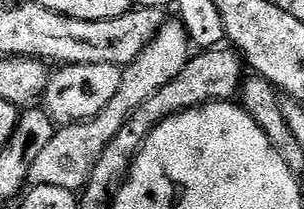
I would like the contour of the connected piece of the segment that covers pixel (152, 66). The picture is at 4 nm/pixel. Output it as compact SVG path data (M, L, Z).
M177 18L166 19L164 26L143 50L143 54L139 54L135 62L124 65L119 90L111 97L111 102L107 102L107 106L103 106L103 110L99 110L99 114L95 114L90 120L66 124L54 131L51 142L47 142L47 146L43 146L39 153L39 158L35 158L35 166L31 166L28 183L63 186L74 190L84 188L91 170L95 170L99 154L103 154L103 150L107 148L107 142L115 138L123 122L127 122L130 114L143 106L143 102L147 102L147 98L151 98L155 90L163 90L163 86L167 86L167 82L171 82L171 78L175 78L175 74L183 70L190 55L191 45L184 25Z

